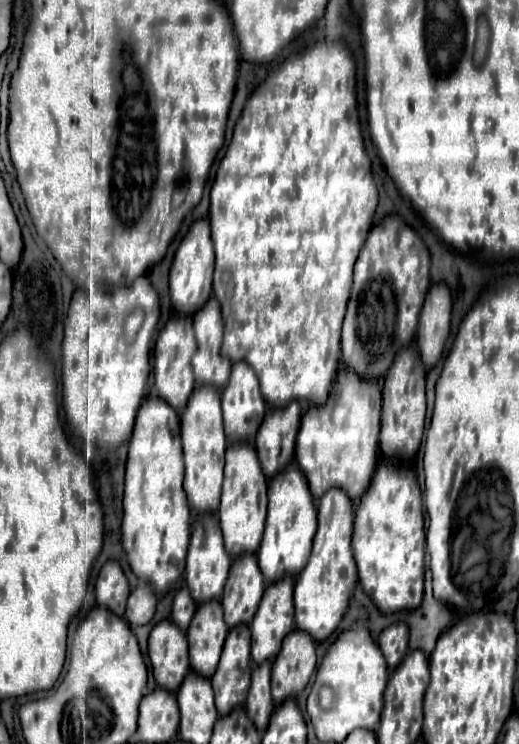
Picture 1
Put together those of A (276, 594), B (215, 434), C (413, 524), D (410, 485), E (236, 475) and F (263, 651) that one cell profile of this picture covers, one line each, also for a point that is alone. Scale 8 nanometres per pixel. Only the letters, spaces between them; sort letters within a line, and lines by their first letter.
A F
B
C D
E

